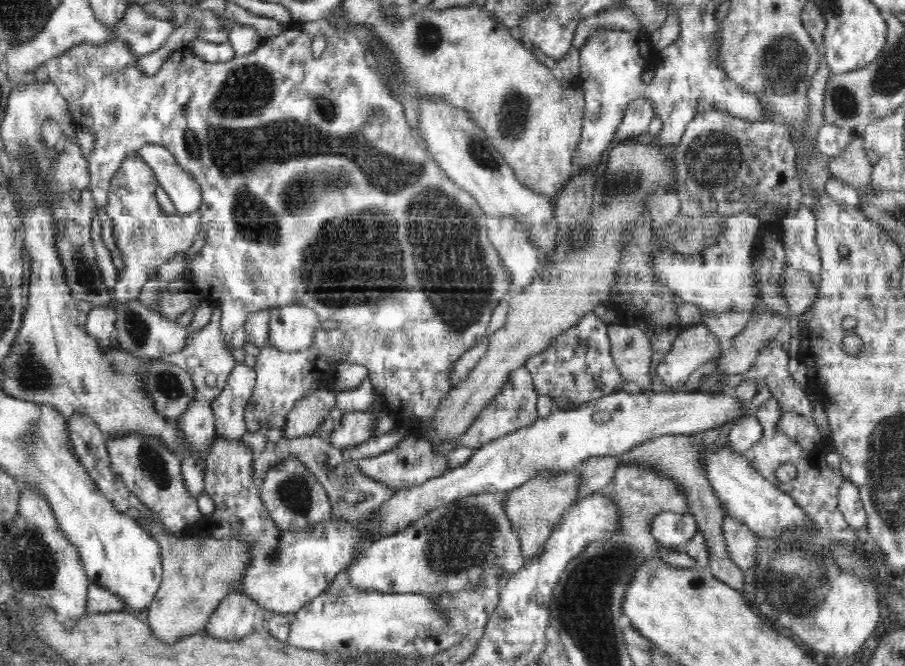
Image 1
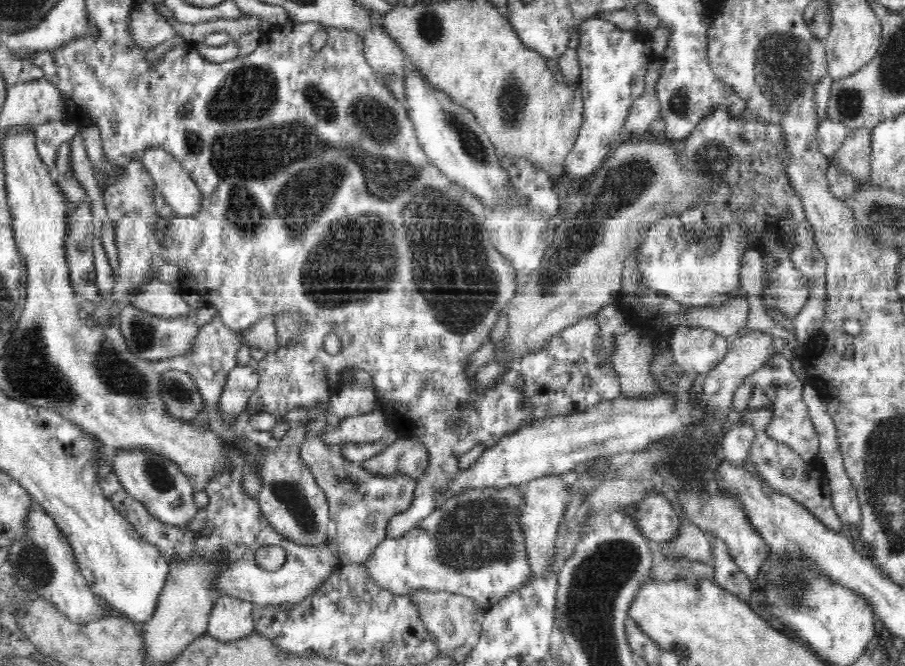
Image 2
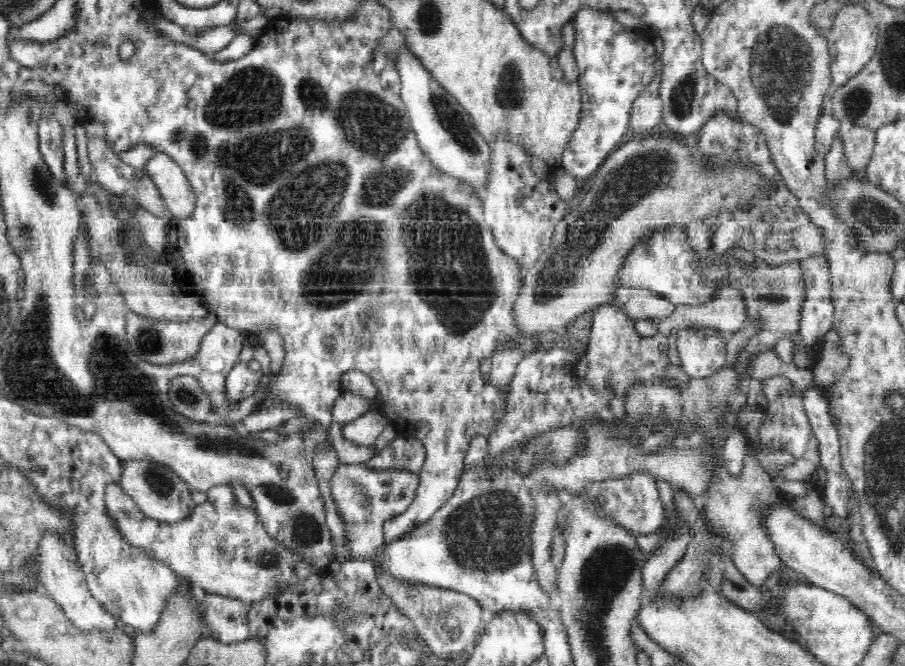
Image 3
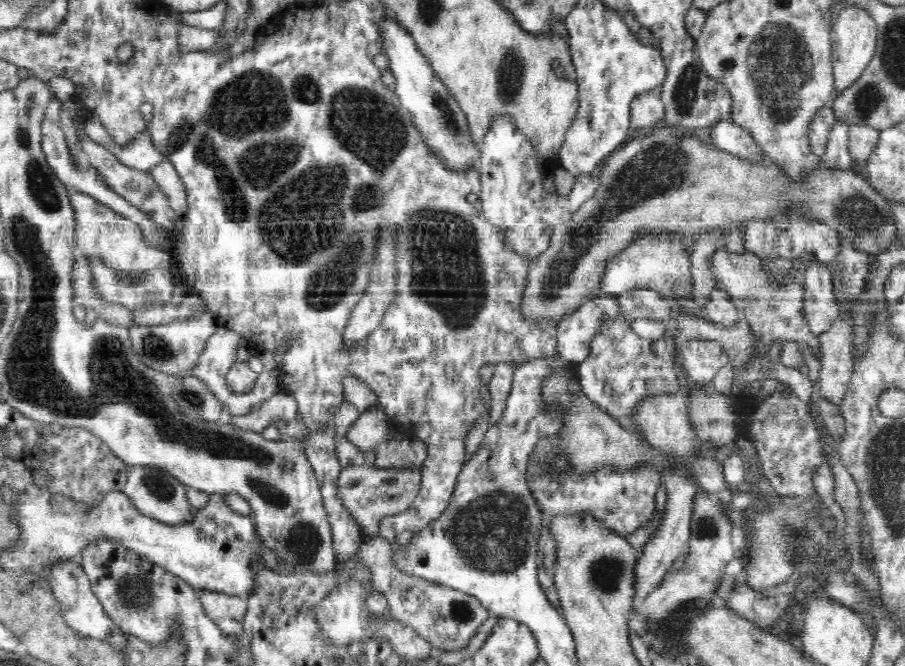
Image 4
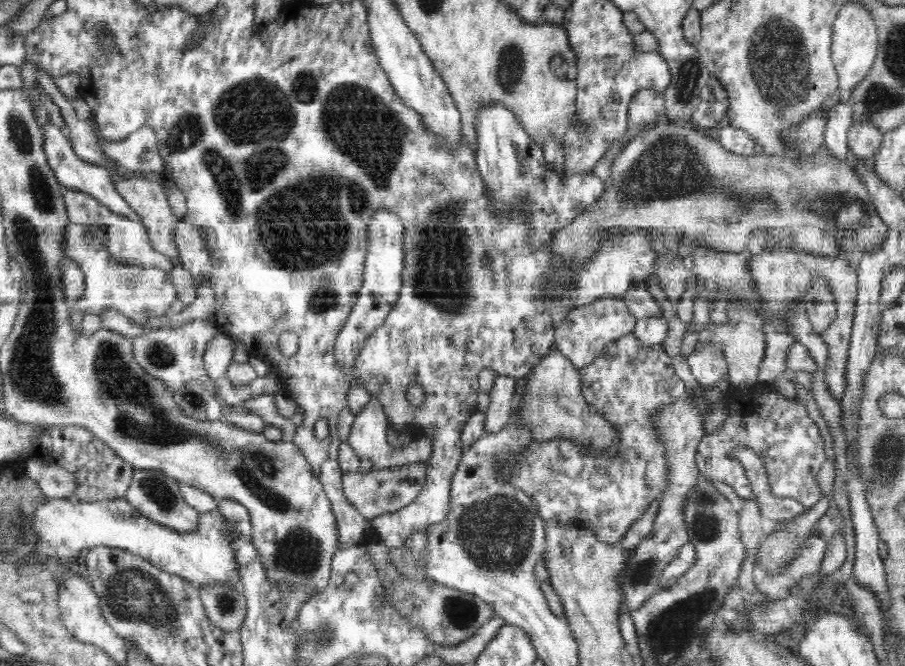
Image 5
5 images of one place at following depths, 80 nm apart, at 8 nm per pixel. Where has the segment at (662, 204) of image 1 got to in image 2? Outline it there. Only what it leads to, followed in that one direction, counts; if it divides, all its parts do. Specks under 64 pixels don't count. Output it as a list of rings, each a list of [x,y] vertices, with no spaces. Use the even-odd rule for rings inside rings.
[[[672,214],[653,223],[643,235],[637,252],[637,266],[648,289],[682,306],[710,308],[734,300],[734,294],[740,290],[740,257],[748,249],[746,231],[739,222],[726,222],[720,234],[706,242],[690,243],[681,219]]]

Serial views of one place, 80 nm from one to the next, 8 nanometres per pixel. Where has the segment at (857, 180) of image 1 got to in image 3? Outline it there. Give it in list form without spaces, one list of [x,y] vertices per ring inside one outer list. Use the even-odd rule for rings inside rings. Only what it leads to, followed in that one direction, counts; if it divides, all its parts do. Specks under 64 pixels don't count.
[[[863,126],[849,128],[842,134],[846,163],[854,173],[864,171],[875,146],[876,131]]]

